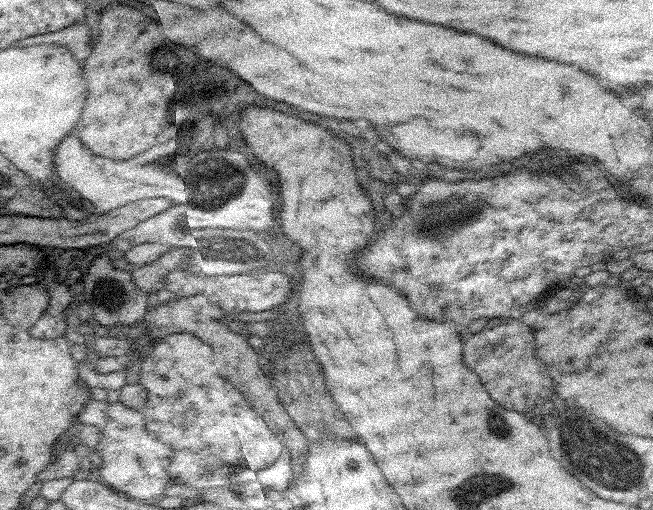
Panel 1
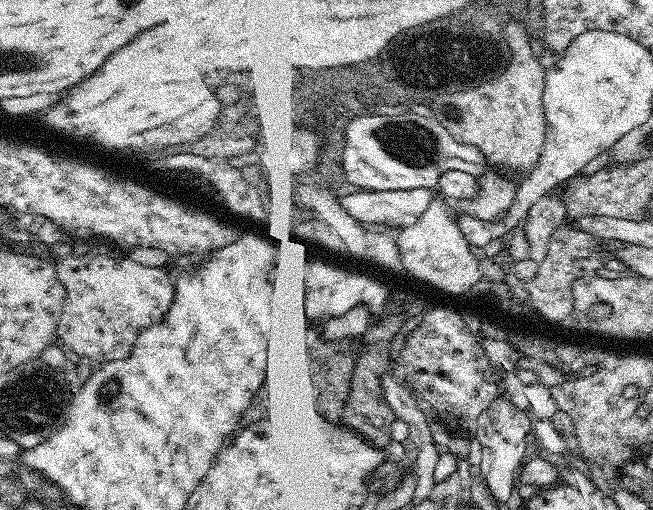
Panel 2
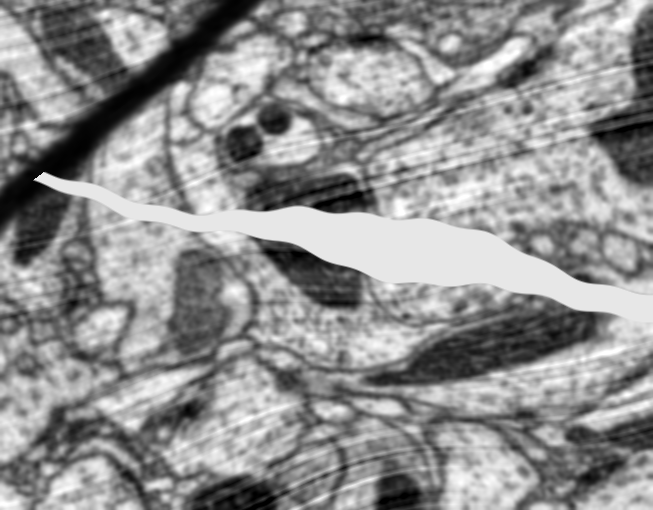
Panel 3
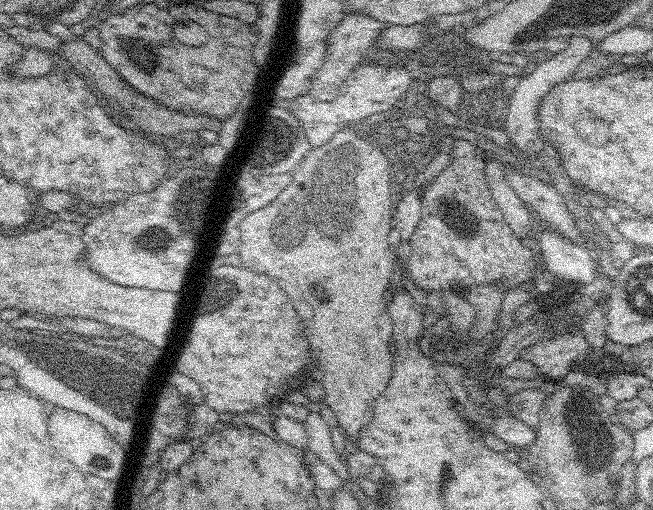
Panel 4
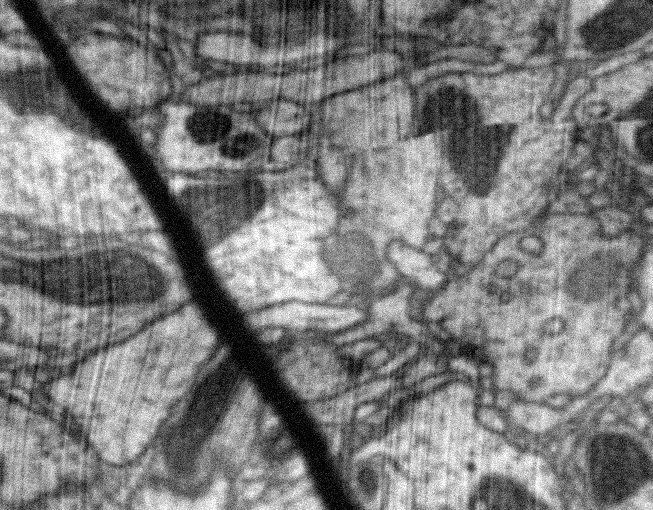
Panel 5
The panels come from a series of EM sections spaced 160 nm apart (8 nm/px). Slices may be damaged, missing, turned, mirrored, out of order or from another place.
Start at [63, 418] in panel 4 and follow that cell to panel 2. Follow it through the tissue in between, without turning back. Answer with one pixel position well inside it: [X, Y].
[137, 450]

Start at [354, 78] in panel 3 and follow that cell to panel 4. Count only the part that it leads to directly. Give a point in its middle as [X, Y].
[138, 46]

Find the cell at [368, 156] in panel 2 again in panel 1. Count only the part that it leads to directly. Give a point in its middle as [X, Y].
[216, 192]

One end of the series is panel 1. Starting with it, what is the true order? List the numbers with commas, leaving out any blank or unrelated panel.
1, 2, 5, 3, 4

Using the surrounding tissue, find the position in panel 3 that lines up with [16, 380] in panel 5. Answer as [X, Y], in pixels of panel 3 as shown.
[561, 470]

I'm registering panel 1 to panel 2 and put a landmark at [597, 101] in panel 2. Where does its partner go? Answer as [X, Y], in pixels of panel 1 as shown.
[54, 99]

